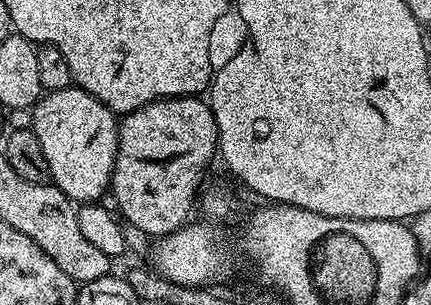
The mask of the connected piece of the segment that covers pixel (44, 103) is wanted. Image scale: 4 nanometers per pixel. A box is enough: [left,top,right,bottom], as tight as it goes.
[30,87,120,204]

